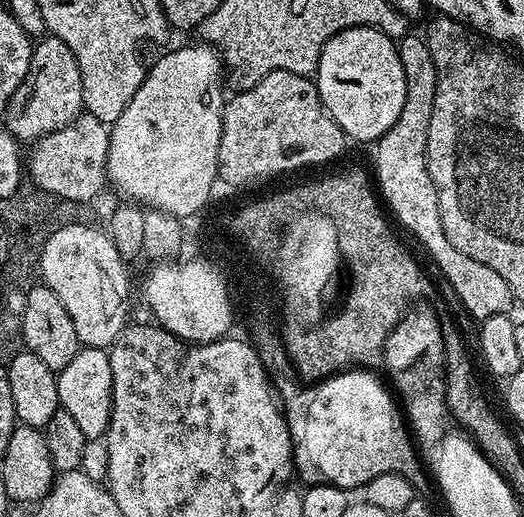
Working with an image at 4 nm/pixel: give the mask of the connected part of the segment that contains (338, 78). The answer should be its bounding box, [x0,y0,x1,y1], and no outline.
[313,28,405,142]

